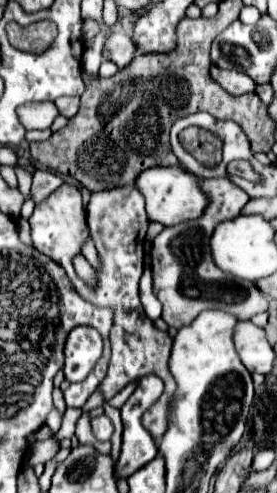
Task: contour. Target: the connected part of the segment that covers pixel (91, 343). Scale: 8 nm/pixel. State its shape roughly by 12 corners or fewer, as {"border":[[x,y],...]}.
{"border":[[74,327],[64,363],[70,383],[86,379],[102,355],[100,333]]}

